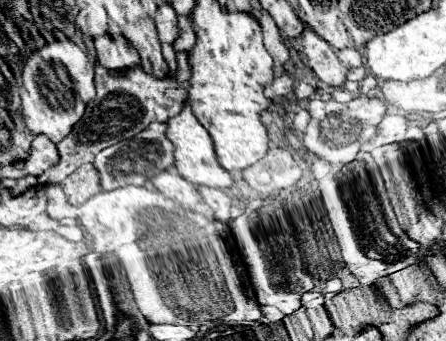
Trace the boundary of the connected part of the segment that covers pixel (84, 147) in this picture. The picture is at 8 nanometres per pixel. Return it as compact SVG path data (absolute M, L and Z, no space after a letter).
M97 64L95 88L97 88L97 96L89 102L81 122L77 122L71 134L57 144L59 162L39 176L39 184L47 184L47 182L59 184L73 170L77 170L77 166L93 162L93 158L101 150L139 134L151 122L167 122L169 118L177 116L181 112L181 106L187 100L187 88L181 86L175 78L167 76L163 80L157 80L145 74L139 66L115 72L115 70L105 70L103 66Z

